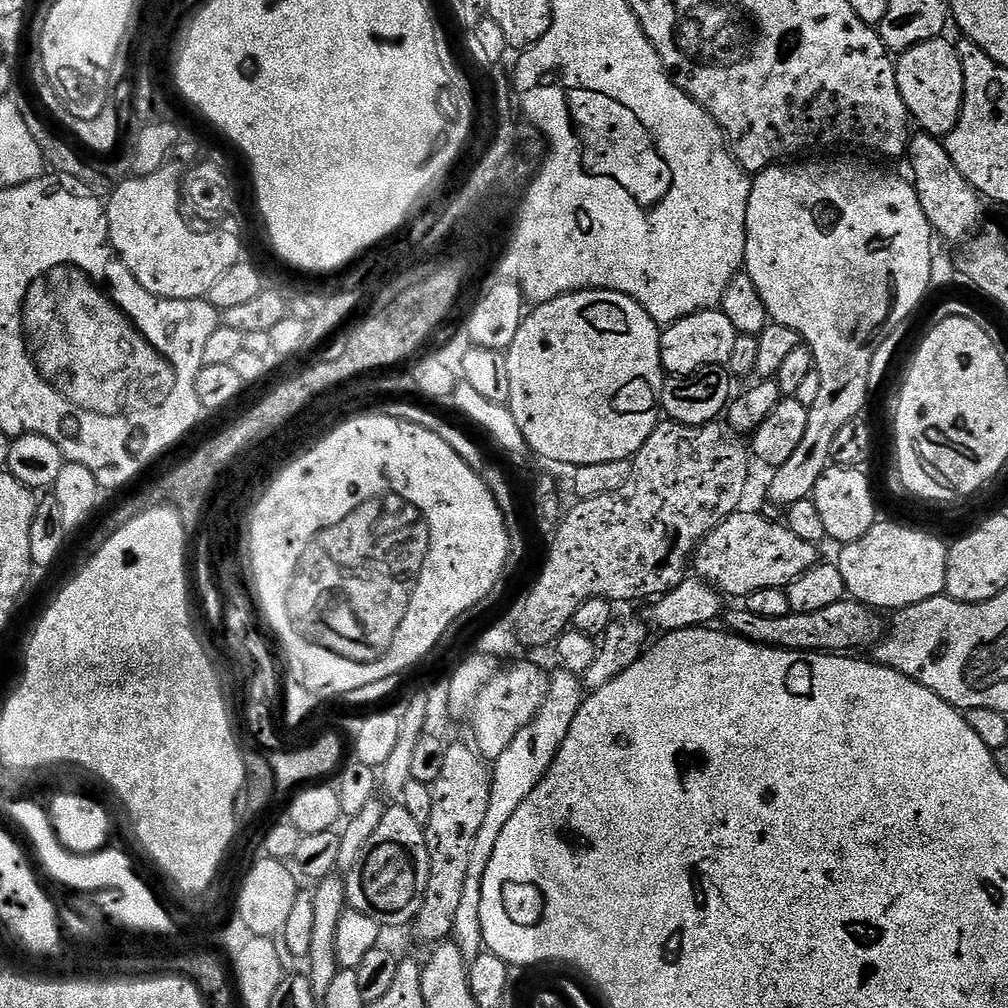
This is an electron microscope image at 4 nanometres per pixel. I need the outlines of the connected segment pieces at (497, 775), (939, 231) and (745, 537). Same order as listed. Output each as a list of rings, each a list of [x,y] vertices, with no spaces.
[[[560,670],[557,673],[557,676],[553,675],[549,679],[548,693],[538,710],[538,714],[526,727],[518,730],[514,742],[510,742],[510,746],[506,746],[506,750],[502,750],[502,754],[491,765],[490,807],[486,809],[486,819],[482,822],[482,830],[478,834],[478,838],[474,838],[476,852],[491,852],[491,854],[494,854],[494,846],[498,846],[498,834],[502,834],[502,826],[506,826],[506,822],[510,822],[510,814],[514,814],[514,810],[518,810],[518,806],[522,806],[524,799],[536,789],[538,782],[542,782],[542,778],[550,770],[550,766],[562,746],[562,742],[566,742],[566,734],[570,734],[570,722],[574,722],[574,714],[578,714],[585,693],[582,691],[581,681],[573,672]]]
[[[917,131],[909,139],[907,160],[912,167],[911,183],[918,194],[918,202],[922,202],[922,214],[926,214],[933,233],[939,239],[941,236],[944,240],[963,241],[971,228],[981,227],[980,215],[984,212],[983,206],[980,205],[982,197],[976,189],[968,185],[966,178],[962,178],[962,170],[954,166],[943,139]]]
[[[741,510],[722,522],[700,543],[694,553],[694,568],[725,597],[747,596],[754,590],[787,589],[821,559],[817,545],[798,538],[783,523],[775,524],[756,512]]]

